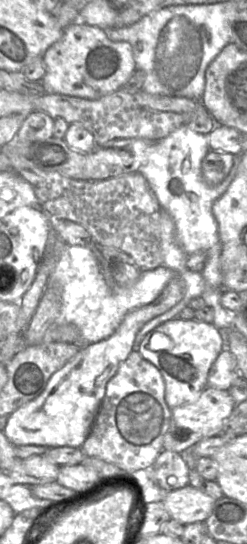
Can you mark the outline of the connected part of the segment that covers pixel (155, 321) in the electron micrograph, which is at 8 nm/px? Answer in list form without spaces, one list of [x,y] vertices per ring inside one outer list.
[[[68,245],[60,255],[48,282],[48,285],[52,284],[57,288],[61,296],[61,313],[56,324],[74,324],[81,334],[81,341],[77,344],[80,347],[100,342],[115,333],[128,312],[154,302],[165,286],[176,277],[179,277],[185,286],[183,298],[169,310],[149,320],[139,330],[134,340],[133,350],[138,350],[142,340],[150,331],[178,317],[193,298],[202,296],[206,290],[202,274],[190,270],[176,272],[161,265],[149,271],[142,271],[137,282],[129,288],[109,287],[103,279],[92,250],[86,246]]]

